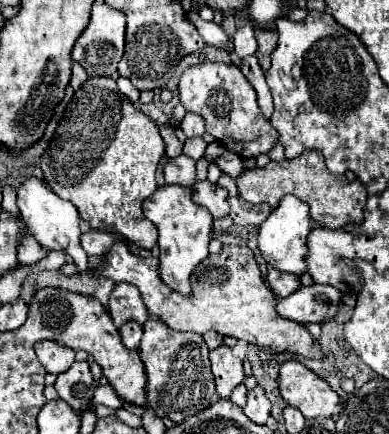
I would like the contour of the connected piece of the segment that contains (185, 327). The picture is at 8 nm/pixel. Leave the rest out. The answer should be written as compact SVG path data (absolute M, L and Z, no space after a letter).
M116 241L106 253L108 261L96 269L98 277L112 281L128 281L140 289L140 295L154 317L160 317L174 331L206 333L216 331L224 337L244 339L256 347L264 347L270 353L298 353L308 359L324 359L320 343L306 331L304 325L284 319L276 313L276 295L264 281L254 253L248 247L228 245L214 257L208 257L192 273L192 295L184 297L172 291L158 277L158 259L142 259L128 251L124 241Z

